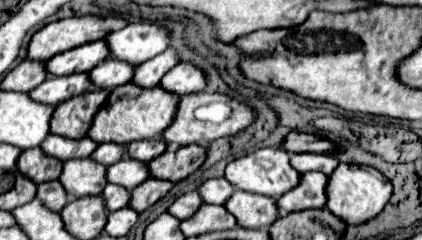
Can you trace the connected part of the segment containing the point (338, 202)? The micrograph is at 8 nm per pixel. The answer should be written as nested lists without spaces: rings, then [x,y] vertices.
[[[339,164],[337,170],[329,176],[325,206],[335,216],[345,220],[345,224],[363,224],[383,212],[391,194],[393,194],[393,186],[379,170],[359,164]]]

